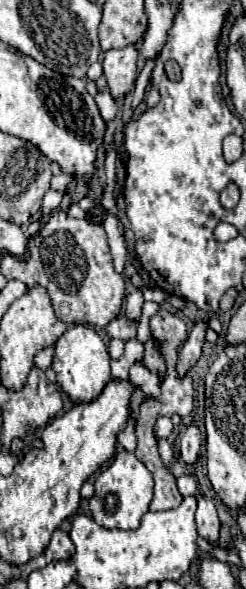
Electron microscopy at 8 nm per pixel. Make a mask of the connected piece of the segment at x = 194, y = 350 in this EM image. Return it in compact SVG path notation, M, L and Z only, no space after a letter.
M196 321L186 343L180 347L178 351L178 361L176 361L176 371L178 371L178 377L182 379L190 369L192 365L198 361L200 357L200 351L202 351L202 345L204 345L204 333L206 333L208 325L206 321Z

